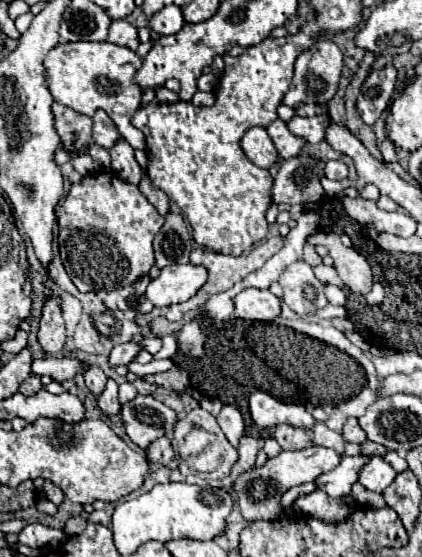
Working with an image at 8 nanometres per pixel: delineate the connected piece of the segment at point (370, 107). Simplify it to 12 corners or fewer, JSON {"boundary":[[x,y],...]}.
{"boundary":[[396,68],[370,70],[356,104],[364,124],[382,116],[394,90]]}

